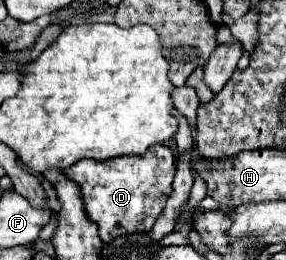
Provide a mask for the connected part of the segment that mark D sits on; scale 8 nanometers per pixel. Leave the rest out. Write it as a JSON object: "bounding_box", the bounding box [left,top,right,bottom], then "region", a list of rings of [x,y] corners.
{"bounding_box":[63,146,175,244],"region":[[[151,146],[143,156],[119,156],[105,162],[79,160],[63,174],[79,184],[83,208],[91,222],[99,226],[99,236],[107,244],[111,238],[135,232],[149,232],[159,214],[165,208],[169,194],[173,192],[175,176],[175,156],[169,146]]]}

